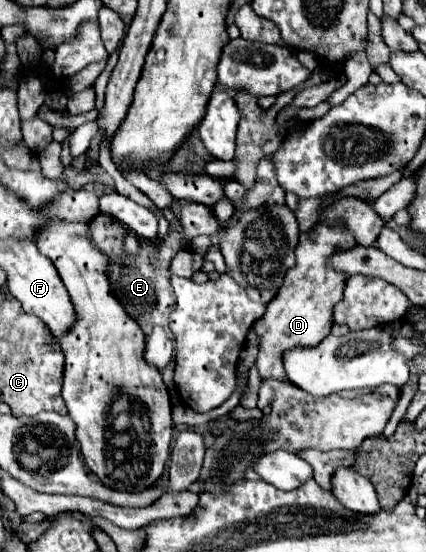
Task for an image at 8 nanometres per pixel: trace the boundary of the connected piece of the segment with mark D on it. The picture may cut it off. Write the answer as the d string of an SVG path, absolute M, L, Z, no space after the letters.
M315 226L315 232L301 232L295 250L297 264L285 276L277 296L267 304L265 314L255 322L259 334L259 356L257 368L263 378L287 380L283 370L283 352L295 346L317 346L333 326L333 306L341 300L345 288L345 274L337 274L329 266L329 254L333 250L349 250L357 246L357 240L349 230L329 230L329 226Z

